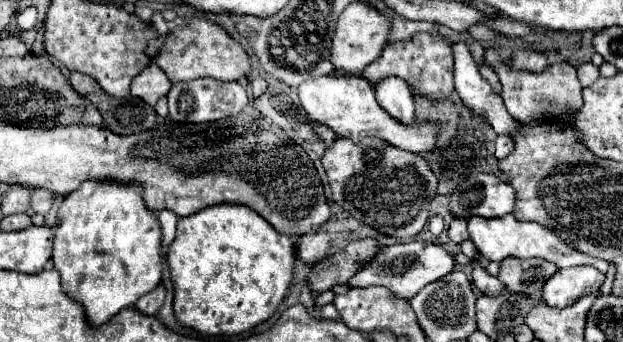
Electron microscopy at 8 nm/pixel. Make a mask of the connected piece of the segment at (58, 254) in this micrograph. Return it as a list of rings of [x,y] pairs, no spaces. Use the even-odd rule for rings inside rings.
[[[87,180],[79,190],[71,192],[57,212],[53,268],[61,276],[63,292],[71,294],[71,298],[83,306],[91,326],[105,324],[119,310],[133,306],[143,294],[157,288],[161,282],[161,228],[157,214],[147,210],[141,198],[141,188],[133,184]]]

